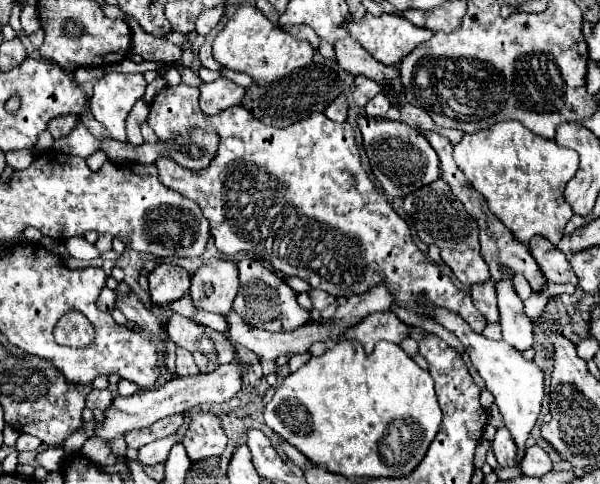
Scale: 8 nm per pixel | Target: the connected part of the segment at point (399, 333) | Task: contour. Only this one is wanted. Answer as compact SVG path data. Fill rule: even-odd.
M393 312L369 314L357 326L353 326L345 332L347 340L361 342L365 352L369 352L369 354L379 340L389 340L393 344L399 344L407 336L409 336L409 326L399 322Z

